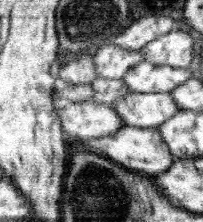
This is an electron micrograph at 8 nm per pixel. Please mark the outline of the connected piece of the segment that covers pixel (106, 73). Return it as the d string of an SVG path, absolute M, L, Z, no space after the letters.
M114 43L99 47L93 56L97 79L121 79L129 68L141 61L143 61L143 48L129 50L129 48L123 48Z

